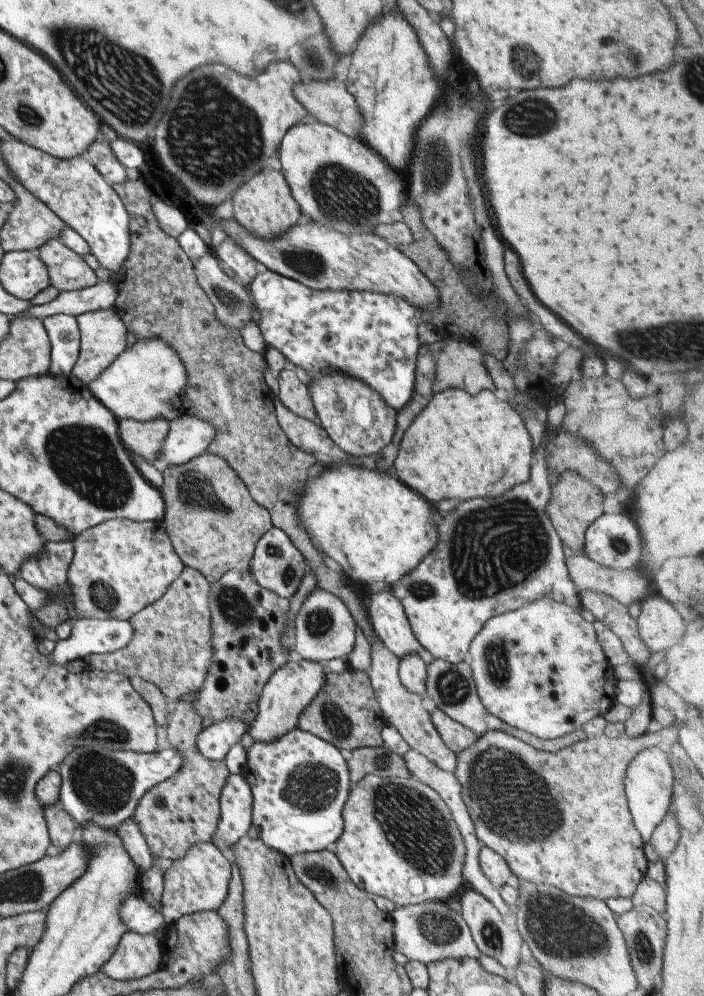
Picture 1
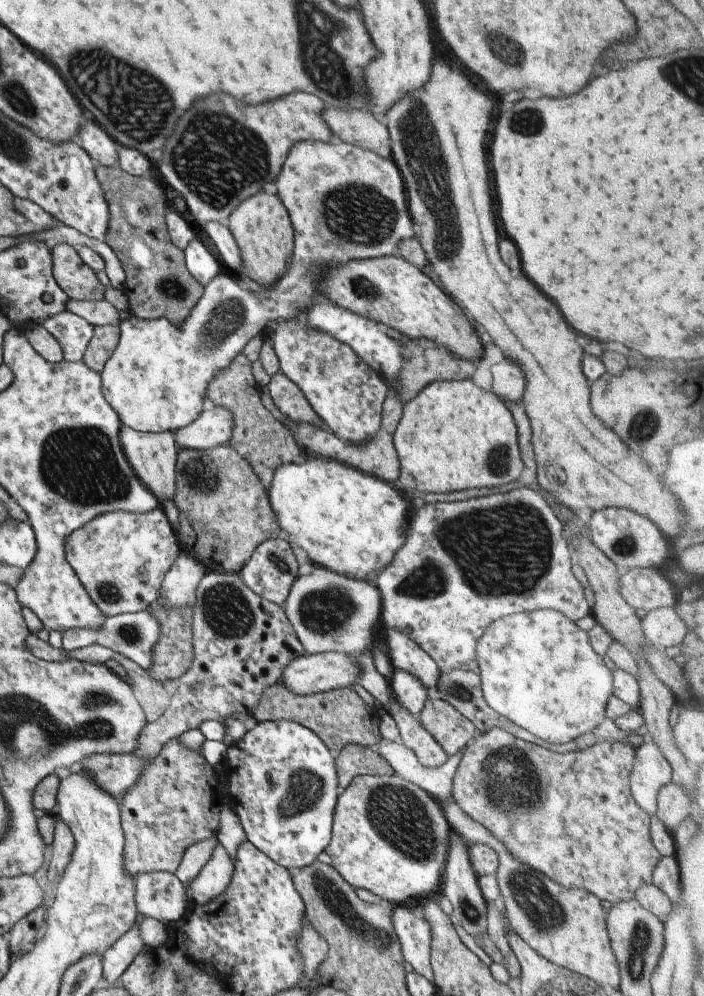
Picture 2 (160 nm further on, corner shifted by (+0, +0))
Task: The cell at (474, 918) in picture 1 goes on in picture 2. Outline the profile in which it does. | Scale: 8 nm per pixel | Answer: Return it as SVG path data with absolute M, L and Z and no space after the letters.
M451 828L448 834L446 855L444 858L443 870L440 876L440 886L438 893L449 900L452 906L452 915L459 927L469 936L478 940L481 935L486 934L486 905L487 902L482 897L478 884L476 883L476 874L468 861L469 843L463 838L463 835Z

